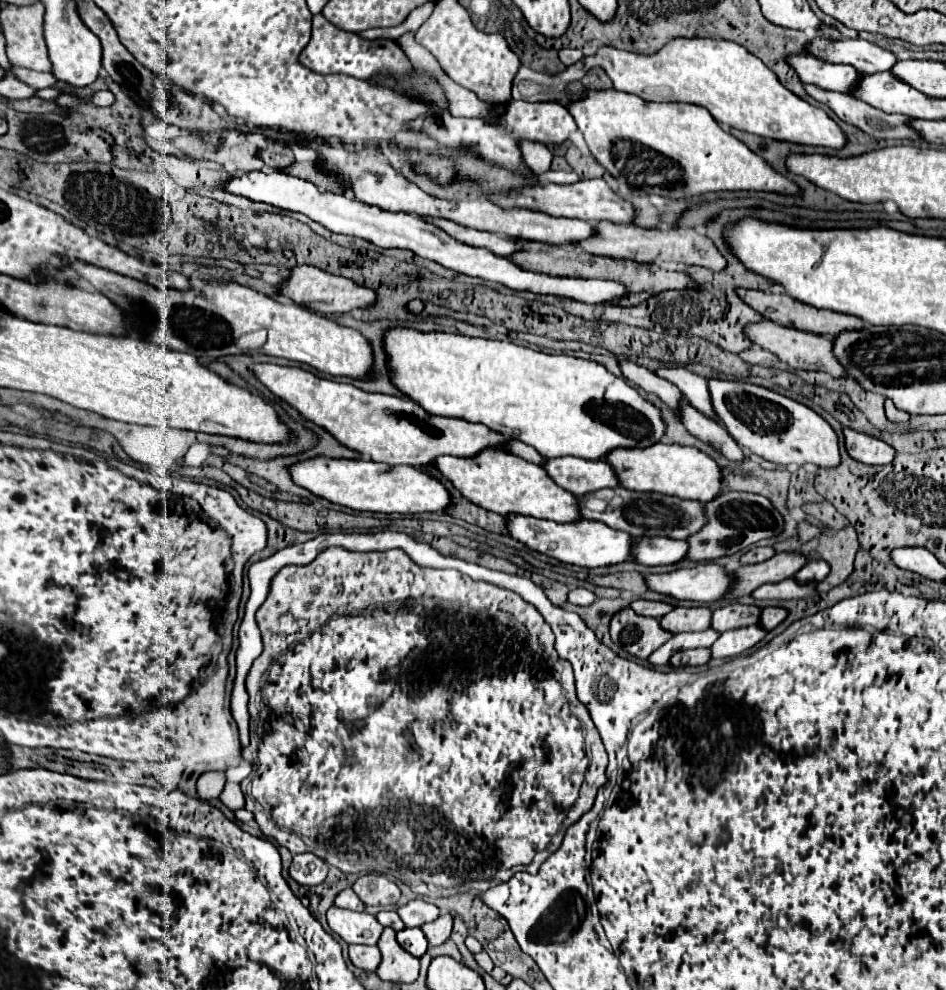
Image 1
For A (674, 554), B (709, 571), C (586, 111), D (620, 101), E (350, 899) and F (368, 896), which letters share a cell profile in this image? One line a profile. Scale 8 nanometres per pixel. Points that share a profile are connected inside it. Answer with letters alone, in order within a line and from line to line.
A
B
C D
E
F

